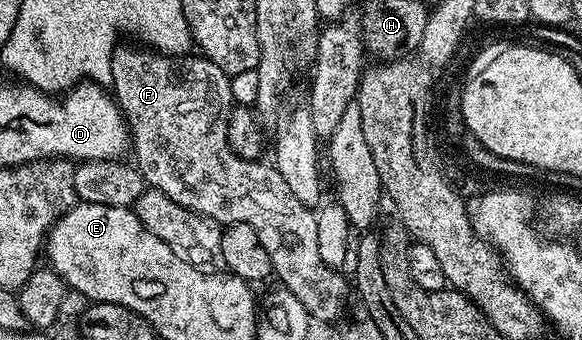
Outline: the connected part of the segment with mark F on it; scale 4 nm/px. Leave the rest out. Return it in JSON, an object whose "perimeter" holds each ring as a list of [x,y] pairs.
{"perimeter":[[[134,45],[135,47],[123,46],[116,46],[115,52],[111,54],[111,81],[109,87],[113,92],[115,102],[118,103],[120,111],[123,112],[123,117],[127,121],[129,143],[133,148],[133,155],[135,151],[133,163],[142,175],[144,184],[148,188],[165,193],[165,197],[177,201],[177,205],[181,205],[190,211],[196,211],[198,215],[204,215],[204,217],[213,220],[217,224],[244,223],[249,225],[249,229],[253,229],[253,233],[257,233],[261,245],[265,245],[265,253],[269,253],[274,278],[276,280],[279,278],[278,282],[286,287],[289,293],[293,293],[293,297],[297,297],[297,301],[301,301],[301,305],[305,305],[305,309],[312,320],[319,322],[320,319],[321,322],[327,323],[330,319],[337,318],[343,311],[343,298],[346,297],[347,291],[349,295],[349,283],[348,280],[346,283],[342,279],[342,274],[338,270],[327,267],[321,259],[317,243],[316,212],[293,197],[292,190],[288,188],[284,178],[281,177],[270,162],[266,161],[266,163],[263,163],[264,161],[256,161],[254,159],[242,159],[237,157],[237,153],[233,153],[233,149],[229,149],[227,144],[227,126],[229,125],[229,113],[233,106],[231,96],[232,76],[227,75],[219,66],[213,65],[213,61],[204,59],[202,54],[199,53],[188,53],[182,57],[176,57],[173,55],[161,55],[154,49],[144,49],[139,45]]]}

